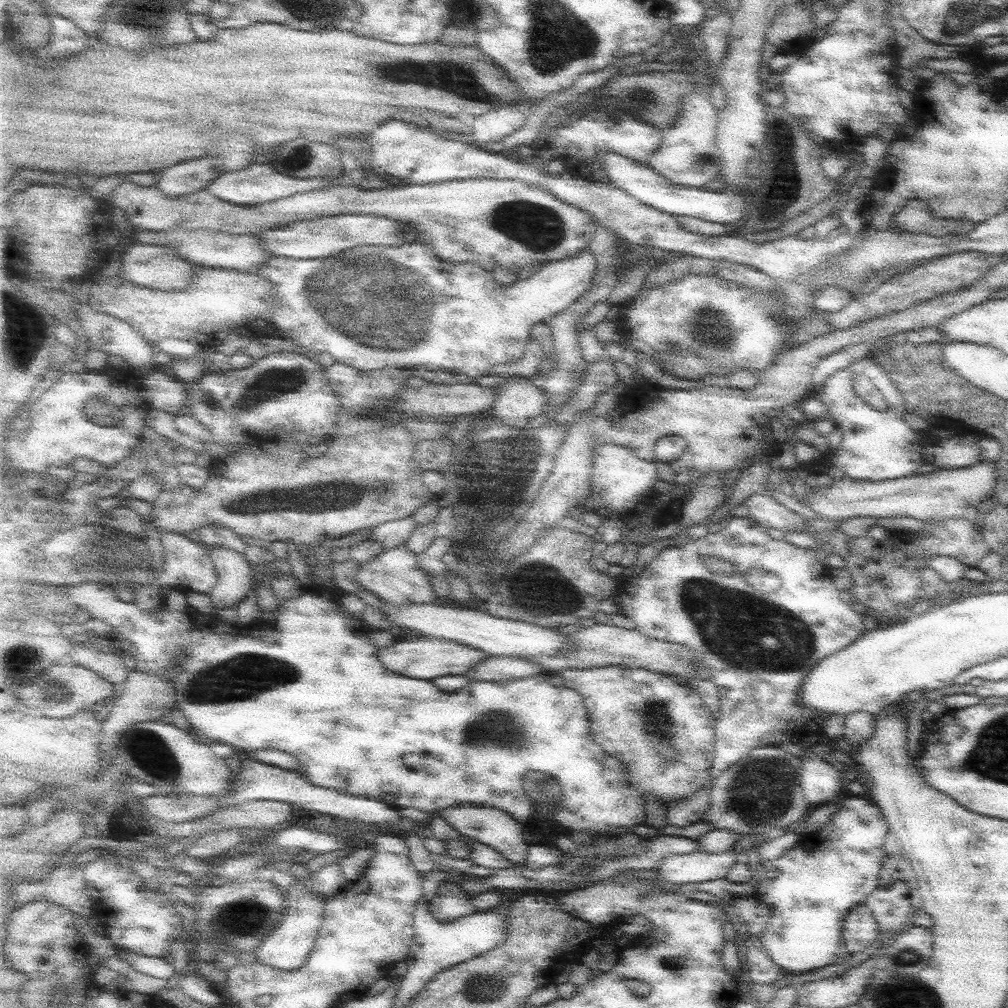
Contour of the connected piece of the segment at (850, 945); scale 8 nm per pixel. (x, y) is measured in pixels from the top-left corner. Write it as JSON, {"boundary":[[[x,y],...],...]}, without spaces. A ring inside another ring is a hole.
{"boundary":[[[858,904],[848,910],[844,918],[843,938],[850,955],[866,950],[879,934],[878,922],[866,904]]]}

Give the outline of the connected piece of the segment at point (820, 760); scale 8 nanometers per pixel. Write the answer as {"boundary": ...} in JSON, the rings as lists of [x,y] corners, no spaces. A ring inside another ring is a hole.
{"boundary":[[[812,753],[801,760],[800,782],[804,797],[813,808],[829,804],[844,790],[847,773],[837,770],[826,758]]]}

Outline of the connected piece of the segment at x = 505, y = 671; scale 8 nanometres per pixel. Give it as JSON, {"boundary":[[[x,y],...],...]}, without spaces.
{"boundary":[[[489,656],[474,666],[473,670],[470,670],[465,676],[470,678],[470,681],[496,682],[528,678],[538,673],[546,673],[546,671],[526,658]]]}

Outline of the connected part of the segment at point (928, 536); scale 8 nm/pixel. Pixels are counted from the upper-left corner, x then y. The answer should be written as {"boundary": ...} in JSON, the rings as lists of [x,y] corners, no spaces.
{"boundary":[[[968,518],[928,519],[924,523],[925,529],[921,531],[891,531],[890,536],[882,541],[867,535],[848,539],[850,554],[845,559],[845,568],[852,576],[854,598],[878,612],[882,618],[896,620],[898,608],[916,603],[923,588],[920,571],[929,566],[935,557],[952,556],[976,568],[990,552],[983,534],[977,532]]]}

